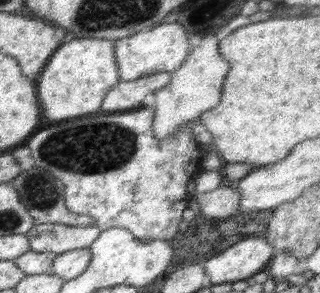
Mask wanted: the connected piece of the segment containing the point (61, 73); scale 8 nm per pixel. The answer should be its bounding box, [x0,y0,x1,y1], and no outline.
[37,39,120,120]

